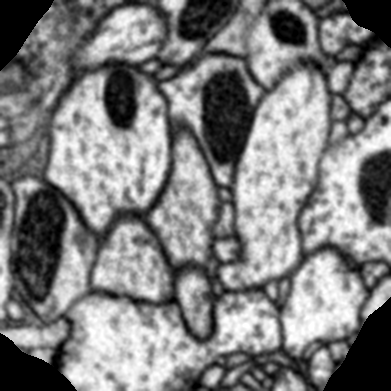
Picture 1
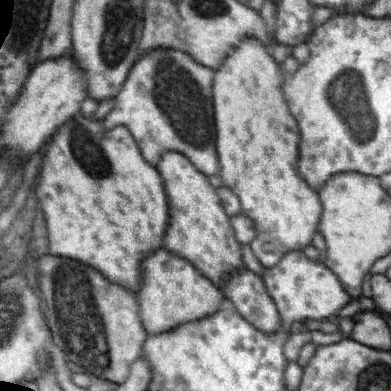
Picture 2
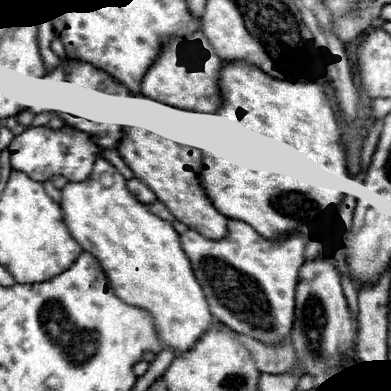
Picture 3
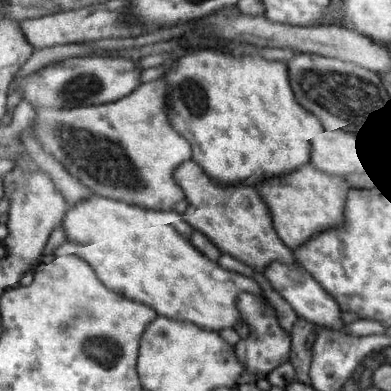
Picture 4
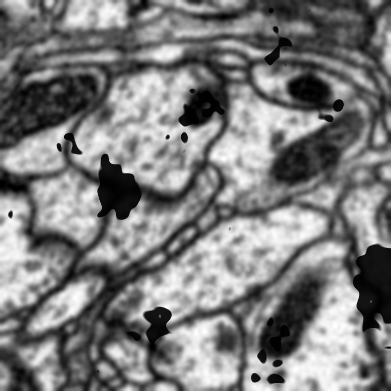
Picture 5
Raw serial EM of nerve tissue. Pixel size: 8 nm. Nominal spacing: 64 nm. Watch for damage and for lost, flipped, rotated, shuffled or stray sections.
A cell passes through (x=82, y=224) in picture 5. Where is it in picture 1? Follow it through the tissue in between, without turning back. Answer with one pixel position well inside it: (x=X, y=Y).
(x=131, y=261)

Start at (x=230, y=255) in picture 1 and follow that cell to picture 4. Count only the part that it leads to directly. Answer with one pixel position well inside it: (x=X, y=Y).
(x=200, y=241)

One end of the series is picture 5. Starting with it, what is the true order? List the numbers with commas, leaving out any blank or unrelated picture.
5, 4, 3, 2, 1

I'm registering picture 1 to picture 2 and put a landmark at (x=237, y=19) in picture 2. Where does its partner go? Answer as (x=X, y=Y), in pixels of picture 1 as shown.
(x=313, y=57)

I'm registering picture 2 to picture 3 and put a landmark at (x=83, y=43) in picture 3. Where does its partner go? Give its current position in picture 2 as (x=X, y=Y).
(x=266, y=365)

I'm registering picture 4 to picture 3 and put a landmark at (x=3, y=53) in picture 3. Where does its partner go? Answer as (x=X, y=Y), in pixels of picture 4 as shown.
(x=350, y=371)

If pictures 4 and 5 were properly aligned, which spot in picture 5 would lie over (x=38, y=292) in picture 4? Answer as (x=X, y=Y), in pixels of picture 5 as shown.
(x=344, y=288)

